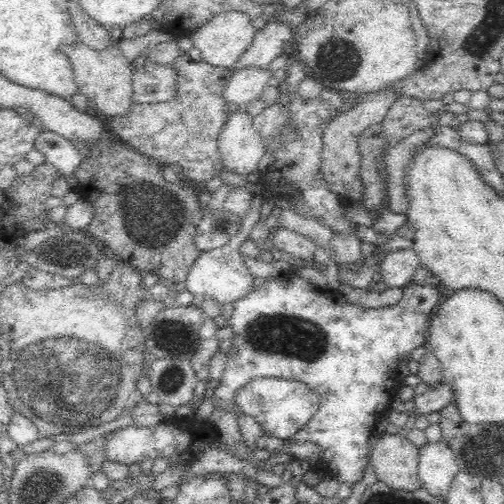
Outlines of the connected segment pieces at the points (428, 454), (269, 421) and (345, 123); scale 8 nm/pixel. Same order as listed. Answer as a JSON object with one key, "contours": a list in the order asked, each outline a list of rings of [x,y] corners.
{"contours":[[[[428,442],[419,448],[417,473],[421,487],[432,497],[444,497],[459,471],[456,455],[445,442]]],[[[258,377],[237,392],[237,405],[243,414],[254,417],[266,436],[292,440],[316,414],[319,409],[319,396],[302,382]]],[[[391,86],[370,94],[361,95],[361,101],[351,109],[338,114],[324,127],[321,154],[321,172],[323,181],[330,190],[341,194],[352,203],[360,202],[363,182],[360,180],[360,153],[357,149],[357,136],[373,124],[382,124],[388,109],[398,99],[397,91]]]]}

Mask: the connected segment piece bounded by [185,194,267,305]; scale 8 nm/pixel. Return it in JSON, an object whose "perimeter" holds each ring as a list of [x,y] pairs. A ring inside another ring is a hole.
{"perimeter":[[[255,195],[253,199],[252,209],[246,214],[244,220],[242,220],[242,228],[238,230],[238,234],[222,248],[216,248],[216,250],[204,251],[204,254],[200,254],[200,258],[196,258],[196,262],[190,267],[190,272],[186,278],[186,290],[192,293],[195,298],[208,298],[223,304],[233,304],[244,298],[254,290],[253,278],[244,263],[246,259],[240,253],[240,247],[246,240],[249,239],[249,233],[252,226],[259,222],[259,217],[265,213],[266,204],[261,195]]]}

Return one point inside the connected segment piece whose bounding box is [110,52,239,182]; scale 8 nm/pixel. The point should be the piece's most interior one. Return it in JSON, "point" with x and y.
{"point":[184,130]}

